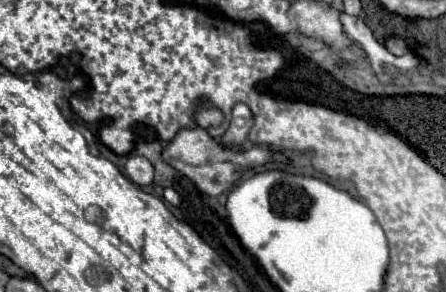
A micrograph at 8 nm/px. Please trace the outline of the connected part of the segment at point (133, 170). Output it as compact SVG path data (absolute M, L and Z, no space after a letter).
M130 155L128 157L126 173L128 173L130 181L136 183L136 185L150 185L152 177L154 177L152 163L146 157L140 157L140 155Z

